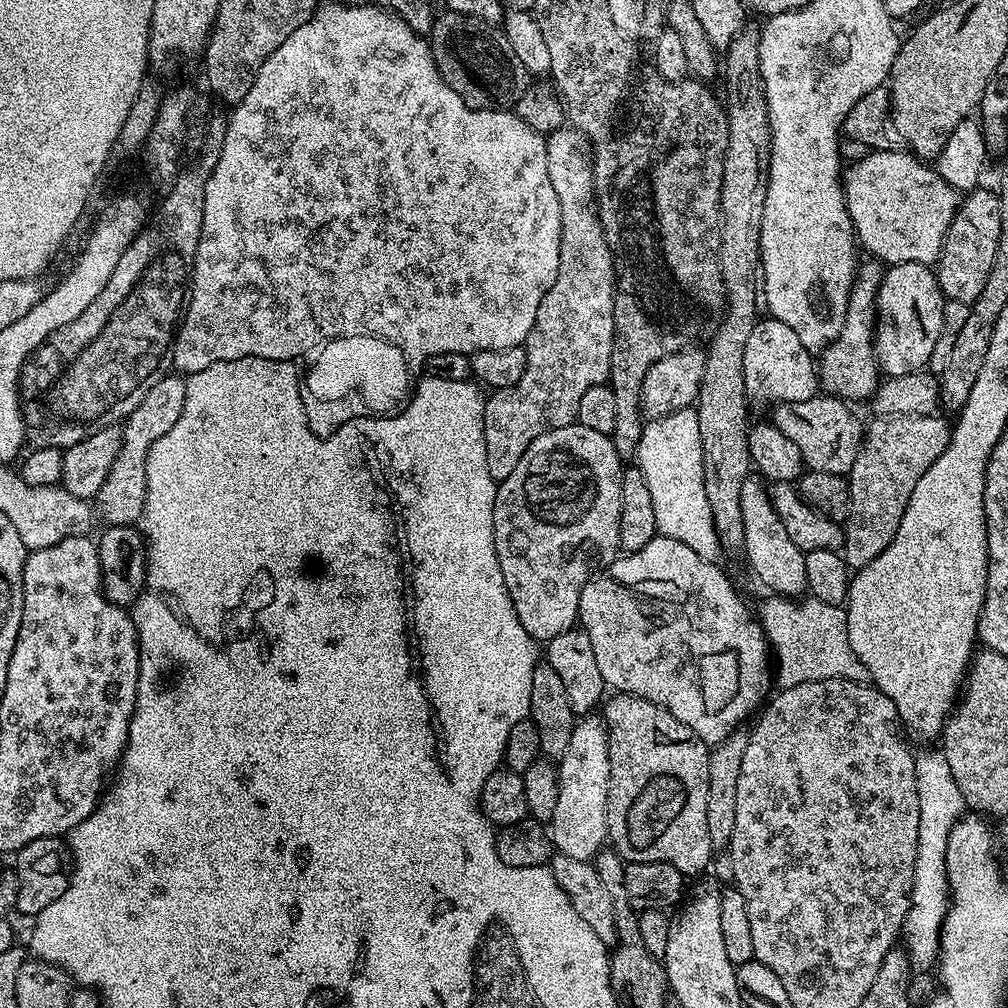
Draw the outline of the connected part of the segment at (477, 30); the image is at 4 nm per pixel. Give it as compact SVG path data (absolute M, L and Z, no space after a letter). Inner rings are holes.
M444 10L433 19L430 43L442 78L470 107L512 106L526 94L530 83L528 71L518 54L514 54L514 46L510 46L503 27Z

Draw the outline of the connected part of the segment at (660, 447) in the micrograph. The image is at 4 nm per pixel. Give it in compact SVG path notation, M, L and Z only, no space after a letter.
M691 407L682 408L647 423L636 447L635 459L652 492L650 499L654 502L657 533L674 538L695 552L701 551L700 544L719 545L710 502L706 498L704 447L695 411Z

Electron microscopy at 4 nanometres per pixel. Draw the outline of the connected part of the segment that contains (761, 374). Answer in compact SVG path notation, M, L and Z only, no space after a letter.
M761 319L754 326L754 330L750 330L750 338L746 342L746 354L742 354L742 374L744 395L749 401L761 400L762 403L768 404L767 406L806 402L818 392L818 364L813 353L809 352L806 346L802 346L798 334L794 334L794 330L790 330L790 326L786 326L786 322L781 320Z

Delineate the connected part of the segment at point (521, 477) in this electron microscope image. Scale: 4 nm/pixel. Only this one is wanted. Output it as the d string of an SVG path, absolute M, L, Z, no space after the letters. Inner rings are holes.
M577 422L534 438L514 471L499 481L494 498L494 550L518 620L533 640L547 642L577 627L586 582L617 559L623 477L622 457L612 445L612 437L586 430Z

